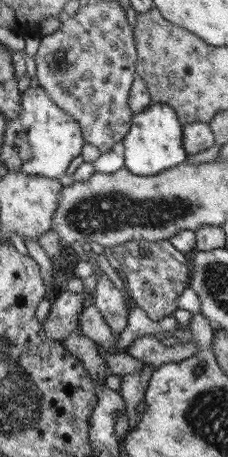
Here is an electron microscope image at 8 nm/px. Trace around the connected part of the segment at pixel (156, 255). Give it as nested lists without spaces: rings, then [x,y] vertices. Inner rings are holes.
[[[131,238],[118,247],[110,248],[110,251],[121,262],[122,268],[126,270],[124,274],[129,294],[133,298],[135,306],[144,310],[150,320],[158,321],[177,309],[176,298],[184,289],[189,287],[191,272],[188,271],[188,264],[186,264],[184,256],[171,245],[169,239],[150,242]],[[127,254],[134,258],[136,270],[130,270],[123,263],[126,260],[124,256]]]

